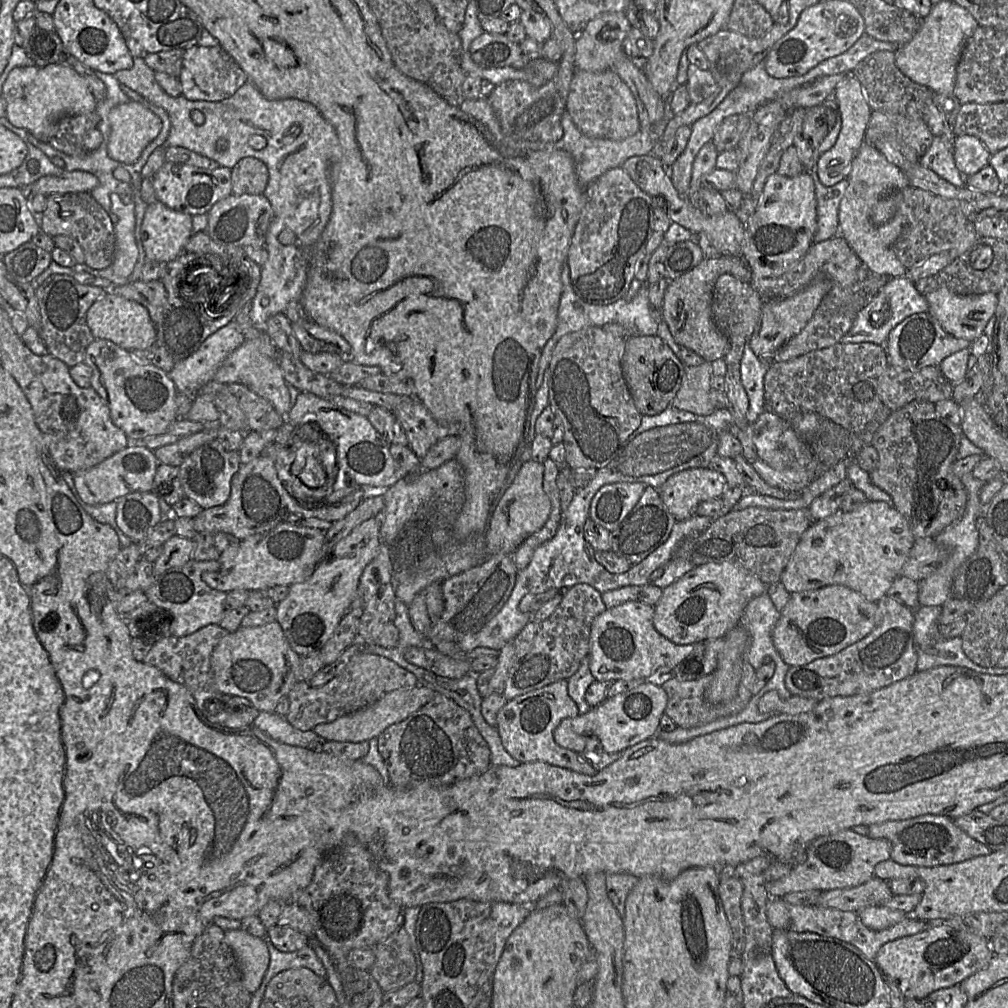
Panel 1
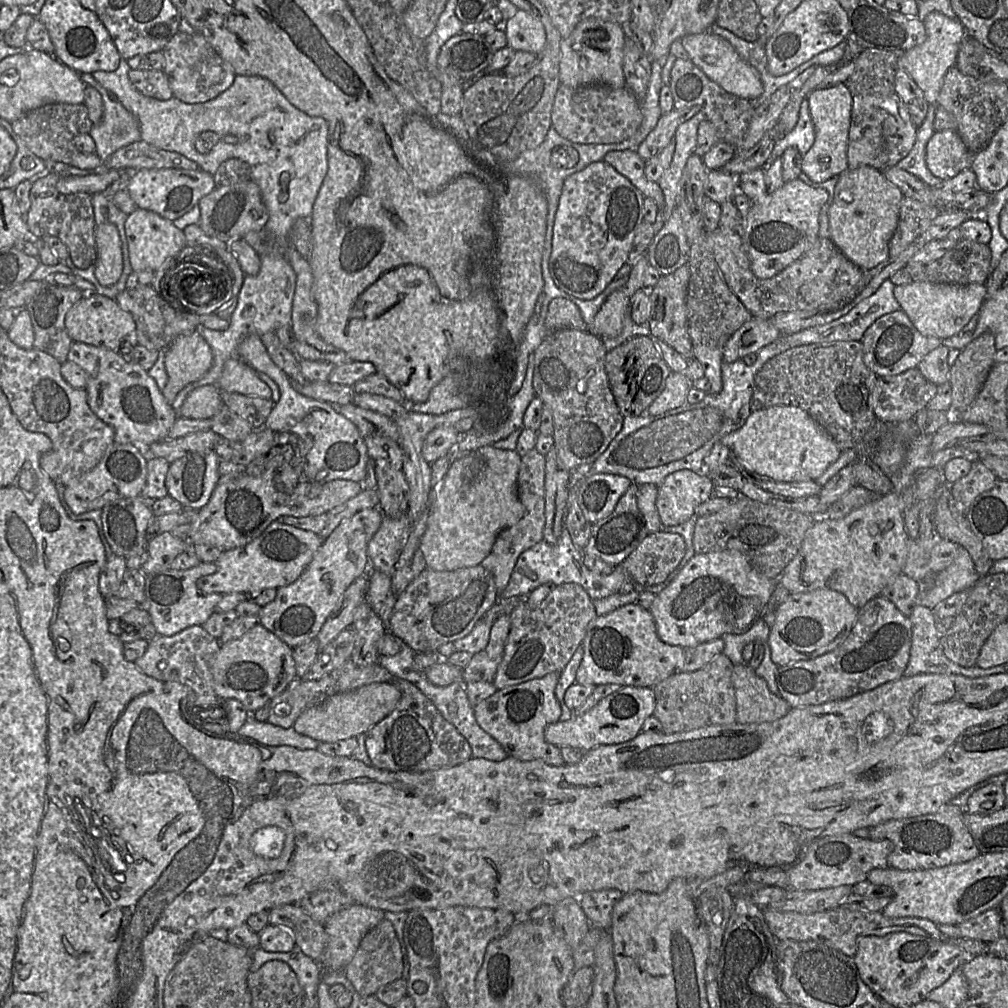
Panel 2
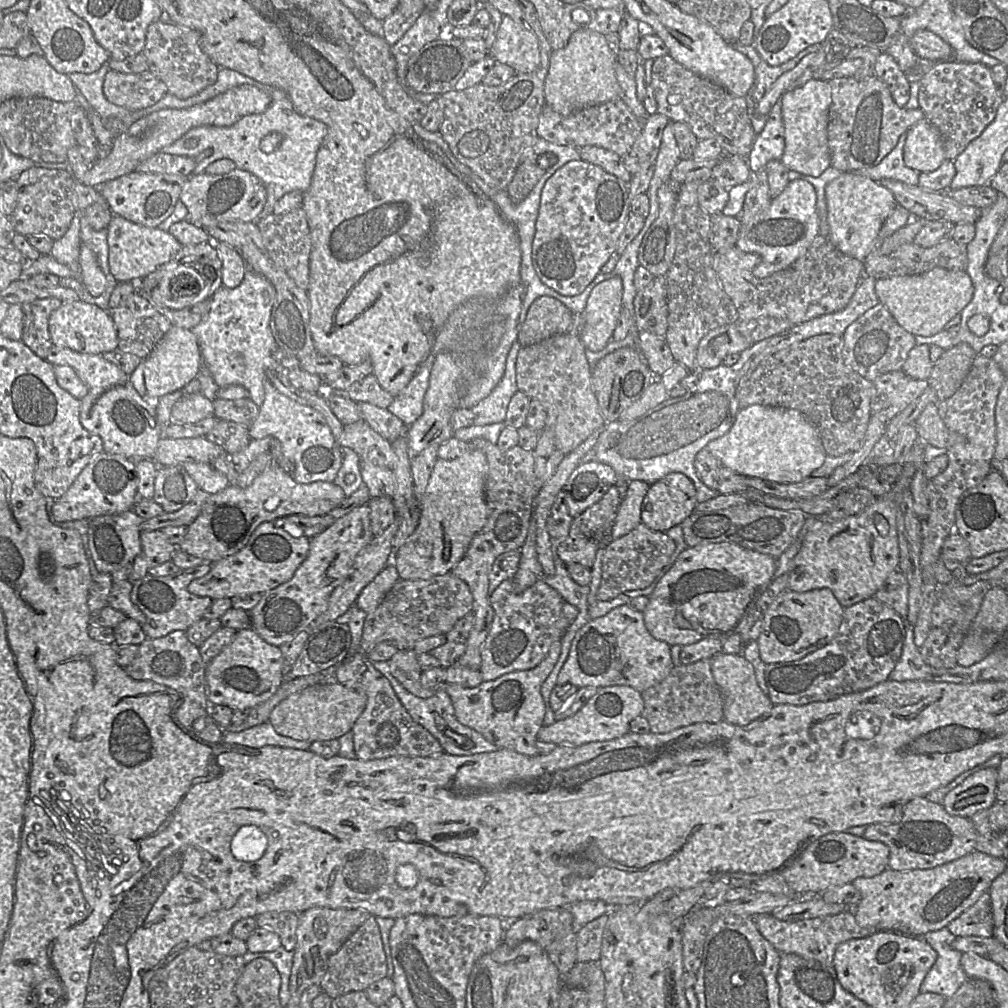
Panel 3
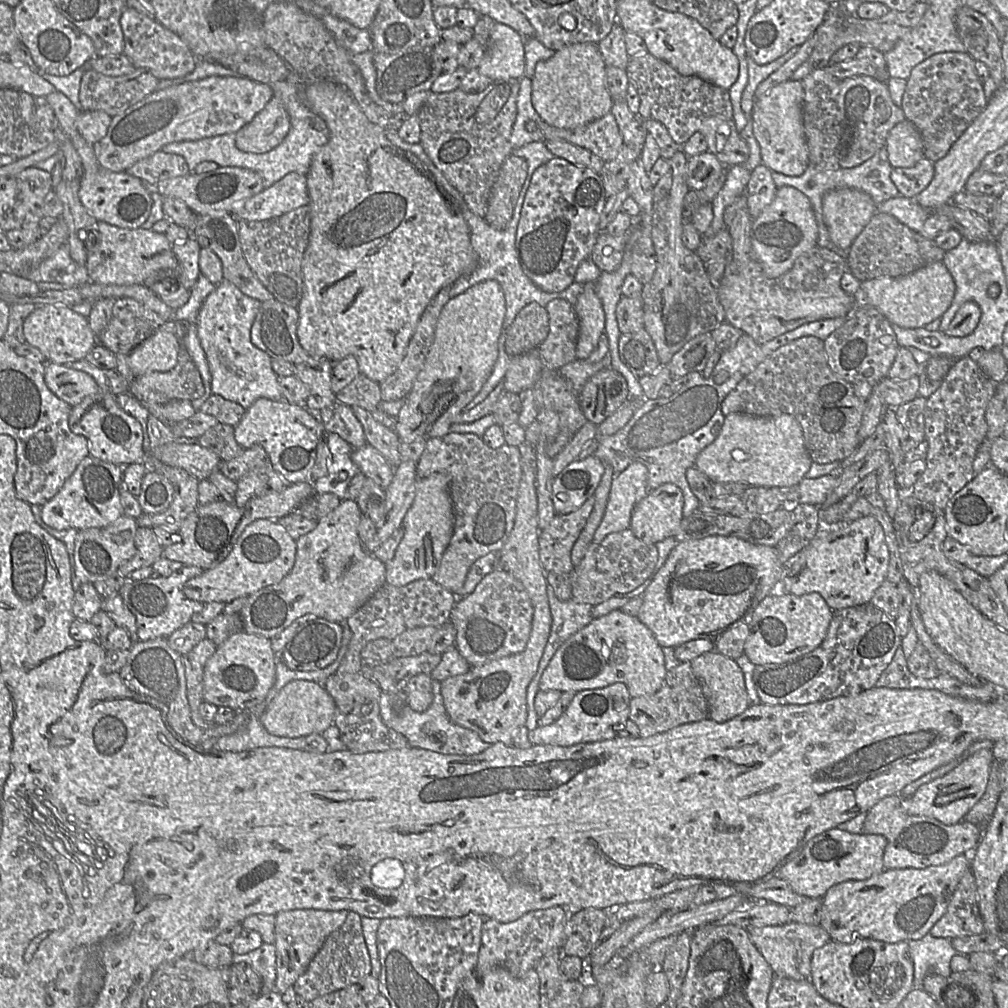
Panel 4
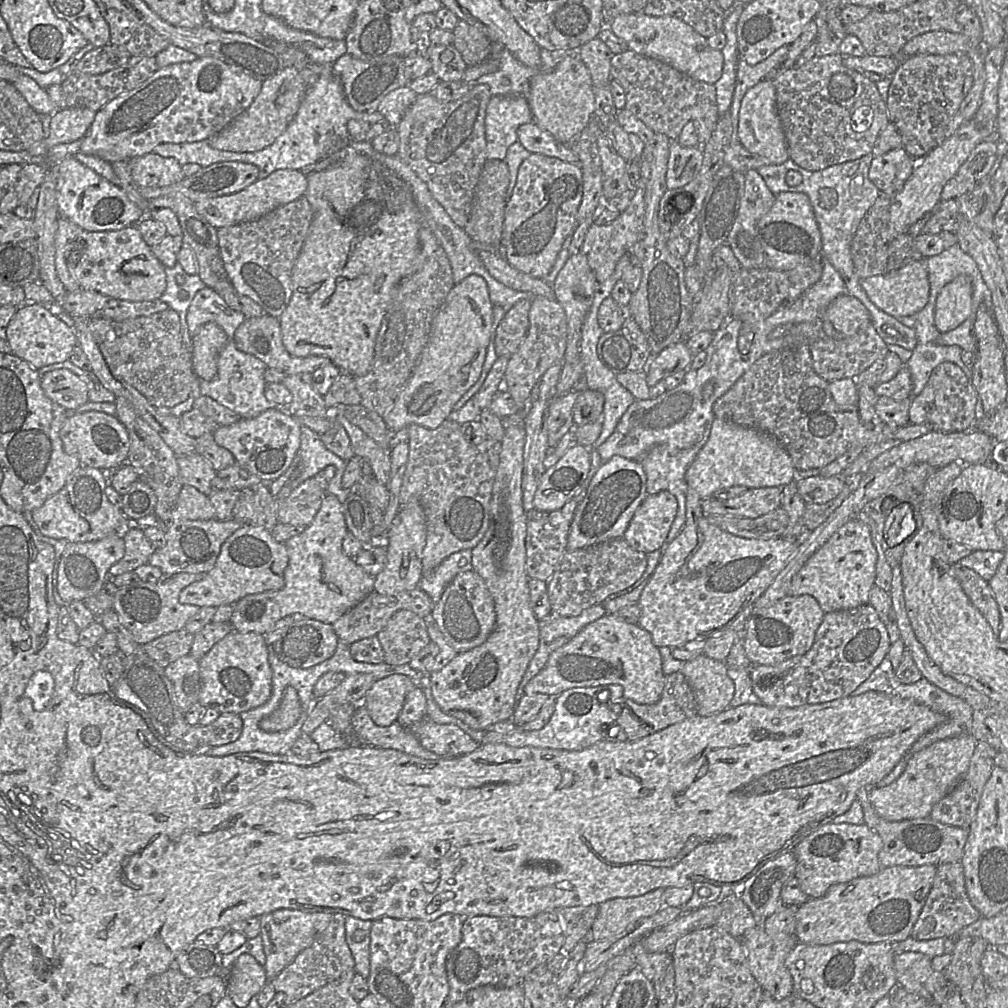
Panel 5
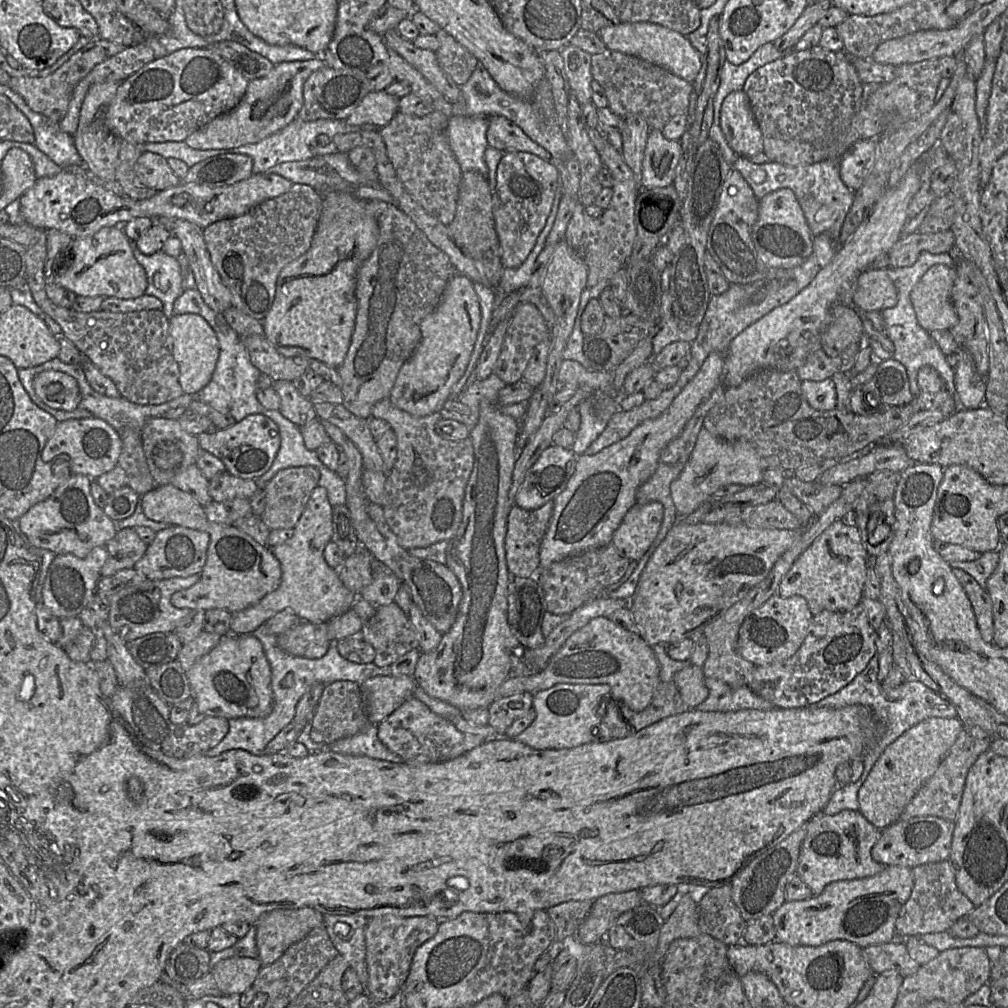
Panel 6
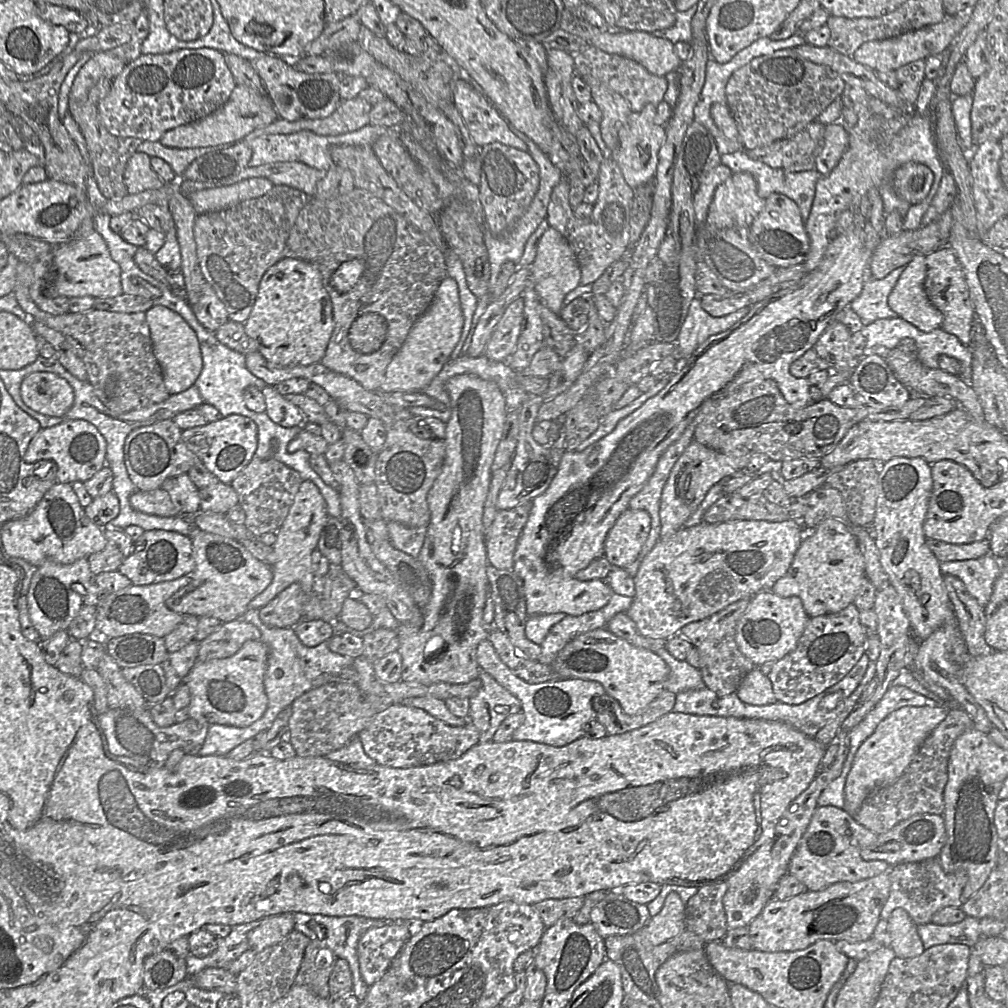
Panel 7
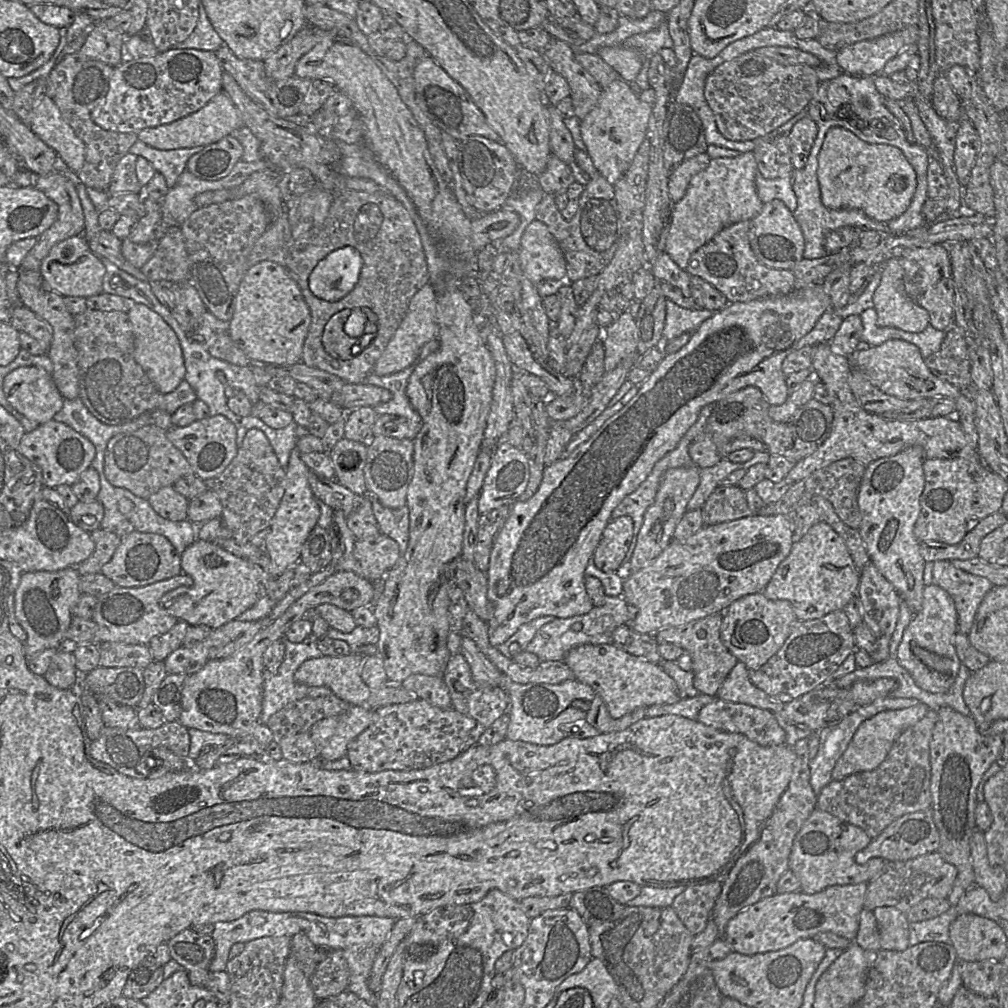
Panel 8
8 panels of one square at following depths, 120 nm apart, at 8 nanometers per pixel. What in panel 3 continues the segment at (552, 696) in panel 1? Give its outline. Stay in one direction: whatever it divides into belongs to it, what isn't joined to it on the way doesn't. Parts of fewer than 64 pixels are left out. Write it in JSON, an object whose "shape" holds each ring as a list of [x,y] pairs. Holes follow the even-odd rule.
{"shape":[[[555,642],[547,656],[535,668],[504,674],[491,681],[483,681],[473,688],[445,684],[454,708],[455,717],[464,726],[479,732],[497,748],[514,750],[535,756],[541,754],[536,747],[537,734],[543,727],[546,706],[541,686],[560,657],[561,644]]]}

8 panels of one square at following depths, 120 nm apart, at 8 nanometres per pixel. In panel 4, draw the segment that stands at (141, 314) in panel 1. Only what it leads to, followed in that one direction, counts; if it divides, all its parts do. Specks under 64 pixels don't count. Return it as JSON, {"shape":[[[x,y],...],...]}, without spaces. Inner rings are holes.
{"shape":[[[40,305],[24,320],[23,334],[26,343],[40,350],[47,363],[65,364],[83,360],[98,343],[87,317],[63,305]]]}

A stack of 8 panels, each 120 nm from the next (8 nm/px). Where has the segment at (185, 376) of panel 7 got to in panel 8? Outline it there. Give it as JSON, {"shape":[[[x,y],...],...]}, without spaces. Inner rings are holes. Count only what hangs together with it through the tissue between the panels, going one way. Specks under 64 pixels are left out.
{"shape":[[[136,303],[127,315],[134,333],[135,361],[161,394],[174,391],[184,380],[186,372],[181,344],[175,331],[159,314],[144,304]]]}

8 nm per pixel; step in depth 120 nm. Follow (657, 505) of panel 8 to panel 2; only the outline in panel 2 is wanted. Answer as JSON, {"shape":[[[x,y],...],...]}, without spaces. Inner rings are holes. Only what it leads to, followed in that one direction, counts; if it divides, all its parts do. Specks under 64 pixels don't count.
{"shape":[[[793,405],[752,411],[740,429],[725,435],[720,442],[731,450],[743,468],[781,482],[815,481],[842,453],[819,423]]]}

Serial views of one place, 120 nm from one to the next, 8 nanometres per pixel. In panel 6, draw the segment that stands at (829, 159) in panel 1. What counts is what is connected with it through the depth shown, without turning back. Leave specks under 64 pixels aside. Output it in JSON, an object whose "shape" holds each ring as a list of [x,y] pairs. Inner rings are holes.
{"shape":[[[742,89],[730,93],[723,100],[720,127],[729,145],[739,155],[749,157],[764,152],[761,129]]]}

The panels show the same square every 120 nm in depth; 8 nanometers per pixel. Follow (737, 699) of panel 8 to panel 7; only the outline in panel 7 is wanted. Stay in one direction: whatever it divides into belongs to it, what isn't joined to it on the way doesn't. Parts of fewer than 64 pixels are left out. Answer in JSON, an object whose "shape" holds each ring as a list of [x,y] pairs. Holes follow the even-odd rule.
{"shape":[[[754,667],[736,690],[739,699],[750,705],[769,705],[777,702],[770,679]]]}

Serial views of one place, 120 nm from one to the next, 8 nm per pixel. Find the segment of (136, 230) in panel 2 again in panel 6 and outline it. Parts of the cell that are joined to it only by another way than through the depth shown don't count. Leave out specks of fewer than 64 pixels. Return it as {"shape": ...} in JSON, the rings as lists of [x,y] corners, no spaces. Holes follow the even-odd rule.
{"shape":[[[121,226],[105,227],[92,235],[75,238],[70,245],[68,259],[53,274],[52,282],[77,296],[121,299],[145,295],[148,287],[146,272],[134,257],[133,242]]]}

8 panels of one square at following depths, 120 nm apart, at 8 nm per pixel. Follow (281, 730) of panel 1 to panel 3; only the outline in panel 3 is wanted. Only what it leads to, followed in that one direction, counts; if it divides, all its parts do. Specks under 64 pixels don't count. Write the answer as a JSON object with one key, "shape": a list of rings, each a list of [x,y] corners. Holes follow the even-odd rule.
{"shape":[[[265,722],[238,732],[224,730],[223,742],[238,744],[250,748],[261,748],[268,745],[290,747],[294,749],[307,750],[312,742],[296,740],[280,735],[269,723]]]}

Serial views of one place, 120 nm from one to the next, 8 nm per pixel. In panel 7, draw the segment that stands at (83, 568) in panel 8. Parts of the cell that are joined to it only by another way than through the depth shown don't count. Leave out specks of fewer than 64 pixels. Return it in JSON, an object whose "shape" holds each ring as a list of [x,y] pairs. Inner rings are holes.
{"shape":[[[103,529],[107,541],[105,548],[88,556],[94,576],[116,571],[134,549],[134,541],[122,529]]]}

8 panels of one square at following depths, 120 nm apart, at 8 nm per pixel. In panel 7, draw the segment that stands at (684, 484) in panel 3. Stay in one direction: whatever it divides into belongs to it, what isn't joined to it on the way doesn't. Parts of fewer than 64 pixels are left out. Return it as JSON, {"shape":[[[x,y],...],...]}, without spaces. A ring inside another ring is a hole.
{"shape":[[[625,510],[607,533],[603,556],[614,567],[625,569],[638,557],[650,530],[647,511]]]}

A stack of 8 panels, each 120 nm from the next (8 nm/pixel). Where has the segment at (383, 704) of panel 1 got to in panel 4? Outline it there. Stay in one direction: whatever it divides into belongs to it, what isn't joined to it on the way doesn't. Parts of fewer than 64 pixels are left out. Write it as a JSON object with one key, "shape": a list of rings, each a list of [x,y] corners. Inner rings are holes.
{"shape":[[[293,680],[286,684],[260,716],[265,729],[281,737],[306,737],[321,734],[333,725],[336,706],[323,684],[307,680]]]}

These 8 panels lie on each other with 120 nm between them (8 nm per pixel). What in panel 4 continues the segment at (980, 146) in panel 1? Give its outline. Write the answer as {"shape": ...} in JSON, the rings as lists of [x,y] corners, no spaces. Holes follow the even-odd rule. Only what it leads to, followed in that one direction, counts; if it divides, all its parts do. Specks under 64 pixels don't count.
{"shape":[[[907,120],[890,130],[884,147],[893,167],[913,167],[925,158],[922,137],[917,128]]]}

